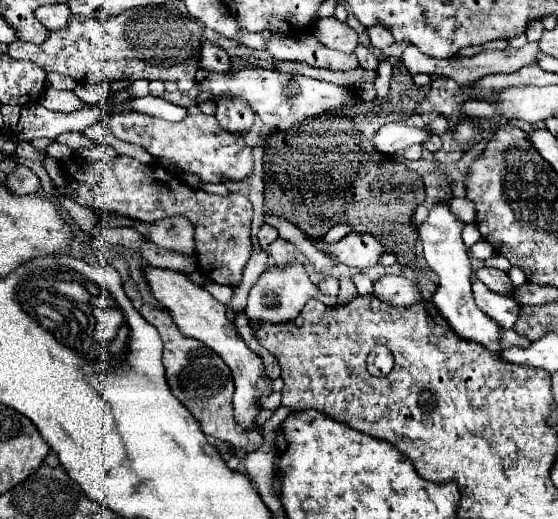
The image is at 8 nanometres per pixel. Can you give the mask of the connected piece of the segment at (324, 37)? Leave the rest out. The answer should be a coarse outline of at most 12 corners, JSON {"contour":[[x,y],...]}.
{"contour":[[319,19],[313,35],[329,49],[353,53],[357,33],[331,19]]}

